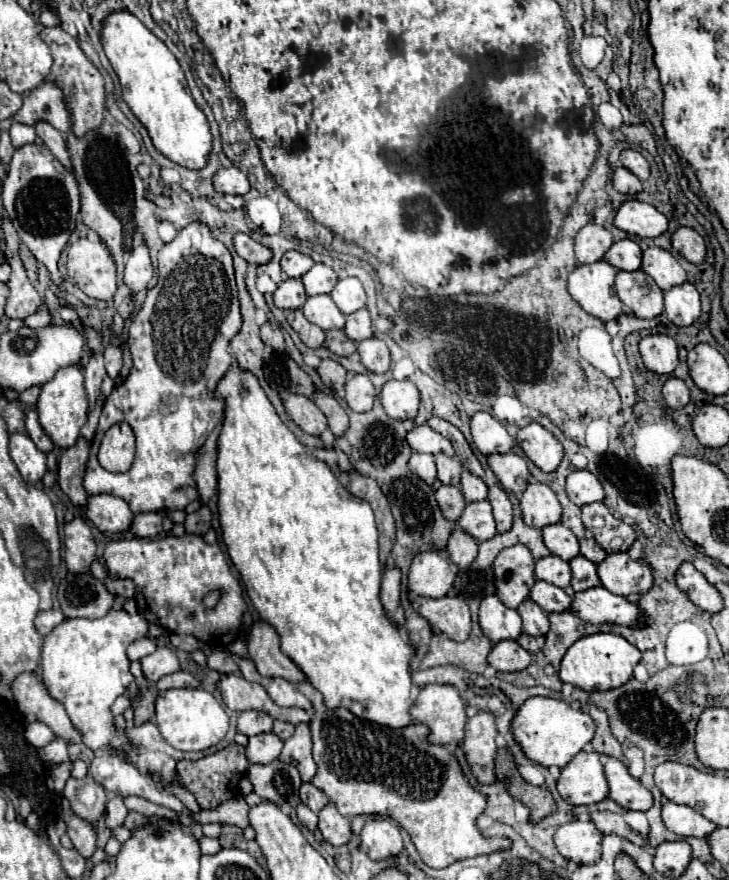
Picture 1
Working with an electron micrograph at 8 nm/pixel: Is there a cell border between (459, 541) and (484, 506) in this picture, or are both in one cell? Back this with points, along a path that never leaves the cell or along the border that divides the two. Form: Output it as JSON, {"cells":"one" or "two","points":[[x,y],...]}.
{"cells":"two","points":[[457,527],[459,529],[462,529],[464,532],[470,534],[470,536],[472,536],[472,538],[475,538],[479,543]]}

